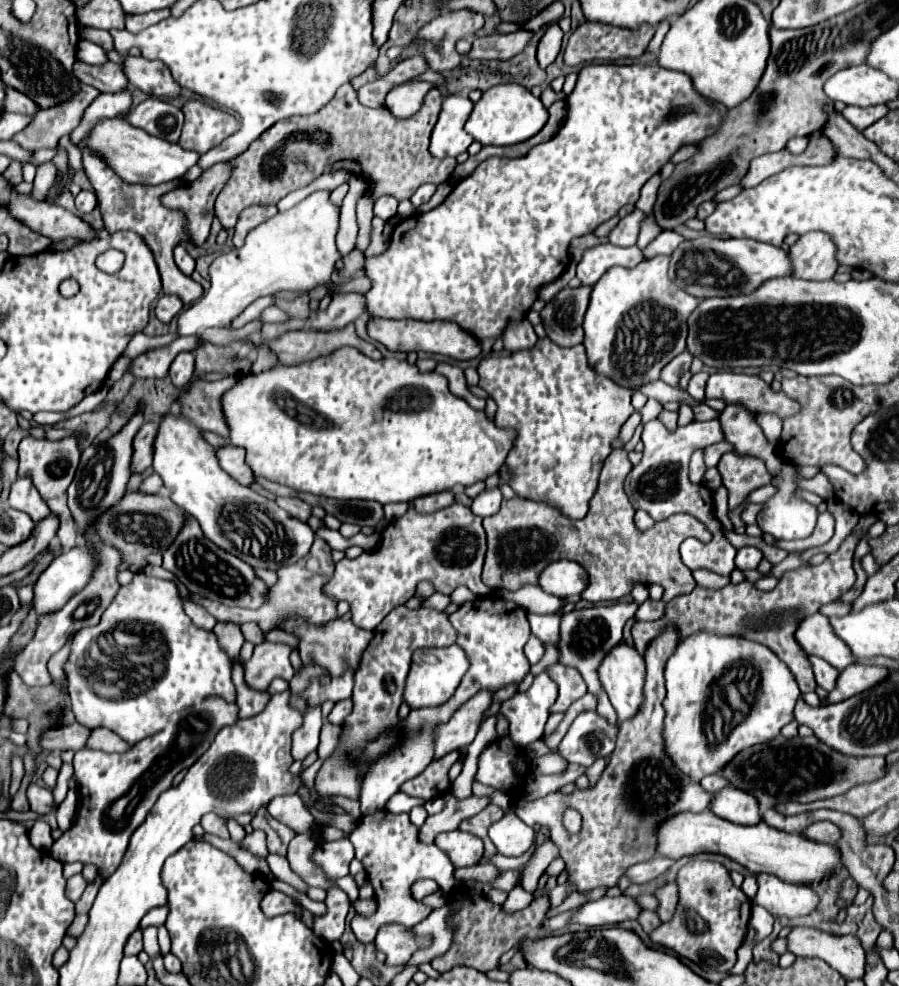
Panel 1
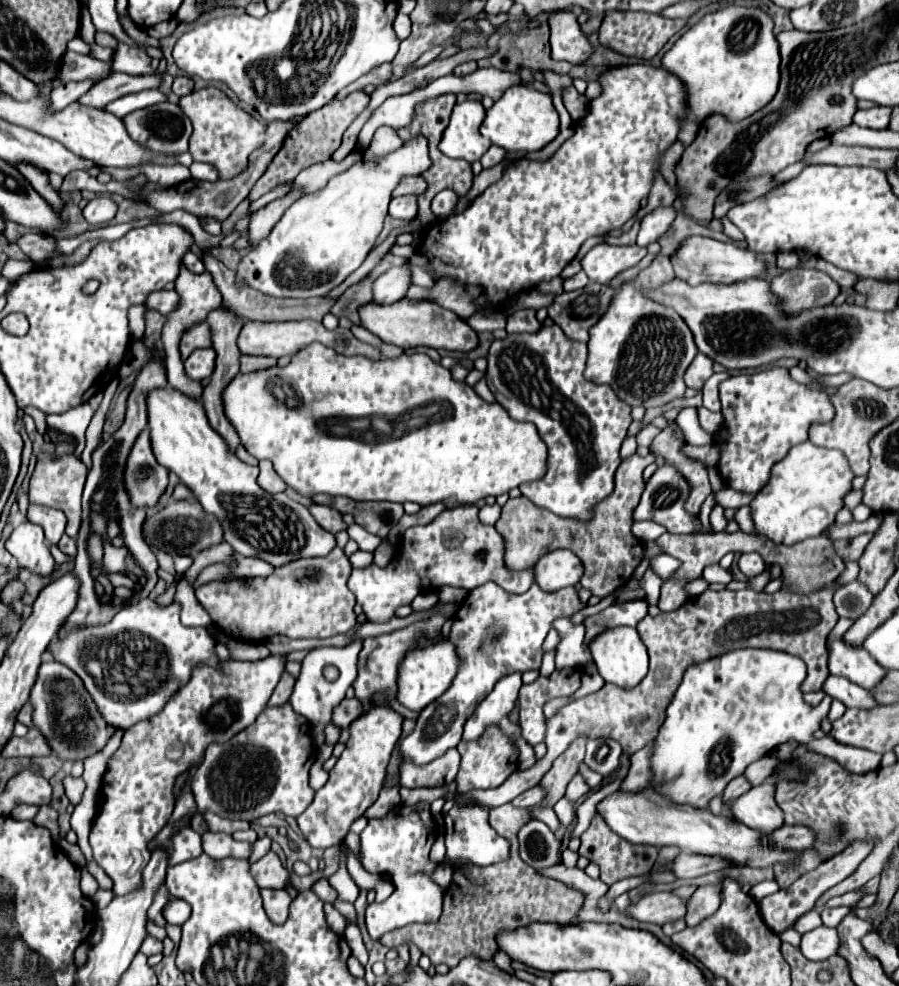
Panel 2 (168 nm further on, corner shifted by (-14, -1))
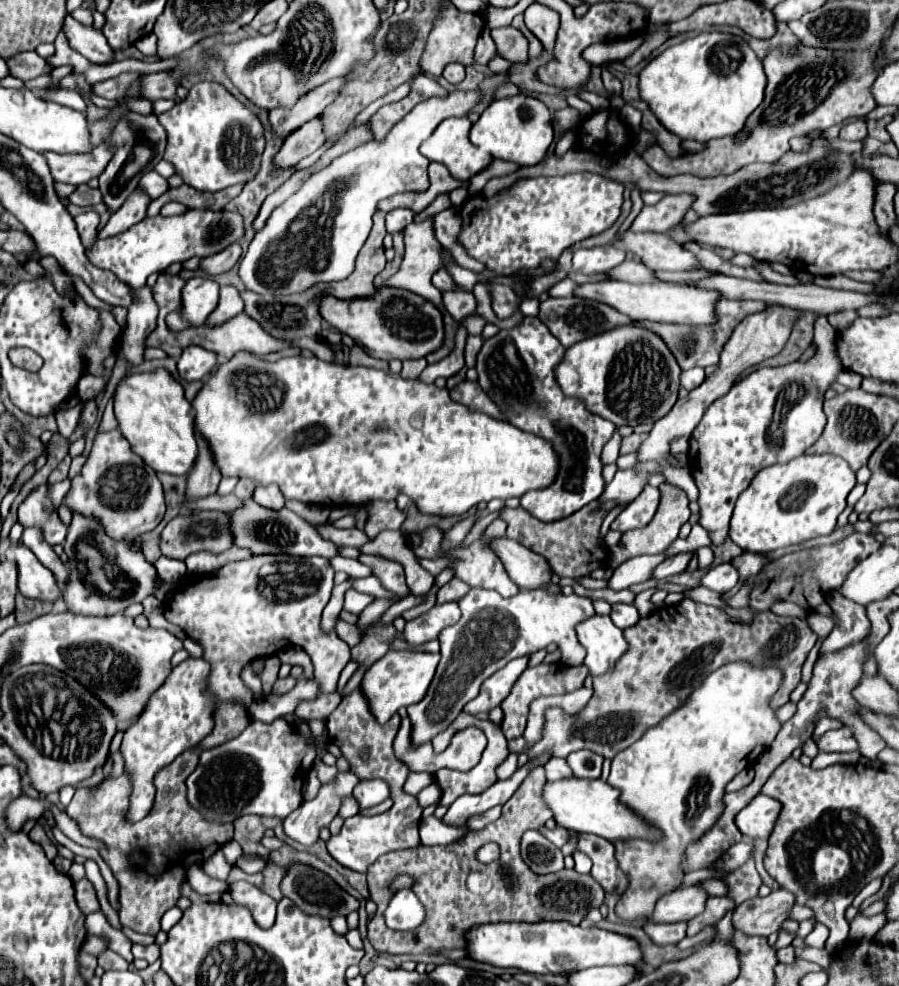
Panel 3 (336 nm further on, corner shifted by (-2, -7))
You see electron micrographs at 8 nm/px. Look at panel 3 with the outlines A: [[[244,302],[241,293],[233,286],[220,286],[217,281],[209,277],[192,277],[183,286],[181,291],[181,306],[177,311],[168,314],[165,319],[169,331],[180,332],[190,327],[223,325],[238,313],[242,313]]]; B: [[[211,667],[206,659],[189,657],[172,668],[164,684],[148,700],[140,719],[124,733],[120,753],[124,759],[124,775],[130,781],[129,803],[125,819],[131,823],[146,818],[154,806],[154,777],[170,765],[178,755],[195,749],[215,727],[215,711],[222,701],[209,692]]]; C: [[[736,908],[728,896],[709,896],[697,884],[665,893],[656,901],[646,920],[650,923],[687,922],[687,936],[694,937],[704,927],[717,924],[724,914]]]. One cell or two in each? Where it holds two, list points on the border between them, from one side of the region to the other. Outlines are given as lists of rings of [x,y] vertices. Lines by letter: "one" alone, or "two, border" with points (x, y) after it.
A: two, border (220, 286), (217, 303), (205, 318), (205, 323)
B: one
C: two, border (709, 896), (704, 901), (703, 910), (687, 922)

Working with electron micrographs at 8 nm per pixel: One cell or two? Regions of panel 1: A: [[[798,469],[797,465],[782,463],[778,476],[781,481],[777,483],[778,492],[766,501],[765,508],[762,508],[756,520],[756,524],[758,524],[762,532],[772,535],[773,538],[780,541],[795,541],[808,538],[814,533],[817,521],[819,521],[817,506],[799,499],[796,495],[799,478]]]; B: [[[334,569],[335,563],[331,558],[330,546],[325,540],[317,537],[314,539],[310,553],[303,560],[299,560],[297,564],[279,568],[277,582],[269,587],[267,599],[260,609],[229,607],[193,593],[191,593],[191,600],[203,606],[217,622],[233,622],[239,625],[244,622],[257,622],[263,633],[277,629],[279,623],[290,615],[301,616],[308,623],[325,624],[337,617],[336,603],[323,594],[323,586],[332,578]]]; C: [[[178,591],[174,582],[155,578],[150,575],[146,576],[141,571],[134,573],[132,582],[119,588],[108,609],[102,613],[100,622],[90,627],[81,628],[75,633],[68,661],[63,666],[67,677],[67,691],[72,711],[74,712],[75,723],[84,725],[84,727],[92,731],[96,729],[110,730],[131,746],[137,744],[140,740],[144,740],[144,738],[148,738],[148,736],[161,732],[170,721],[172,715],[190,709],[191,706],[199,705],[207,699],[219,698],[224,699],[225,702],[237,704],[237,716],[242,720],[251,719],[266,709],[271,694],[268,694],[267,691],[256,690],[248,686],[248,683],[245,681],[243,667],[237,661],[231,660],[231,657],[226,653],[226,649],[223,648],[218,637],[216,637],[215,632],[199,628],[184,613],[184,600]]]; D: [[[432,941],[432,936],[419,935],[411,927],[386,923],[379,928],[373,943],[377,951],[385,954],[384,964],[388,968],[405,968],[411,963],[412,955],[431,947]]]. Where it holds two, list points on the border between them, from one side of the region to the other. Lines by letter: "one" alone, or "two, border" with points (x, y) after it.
A: one
B: one
C: two, border (233, 661), (231, 677), (236, 692), (235, 702)
D: one

